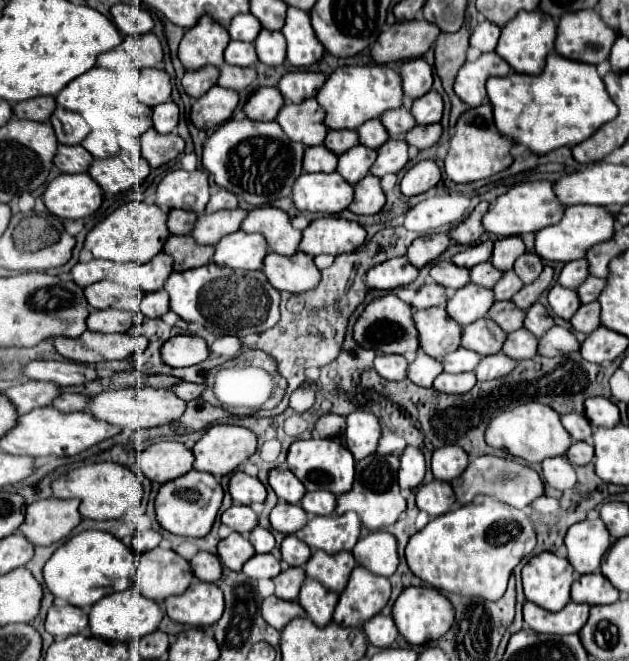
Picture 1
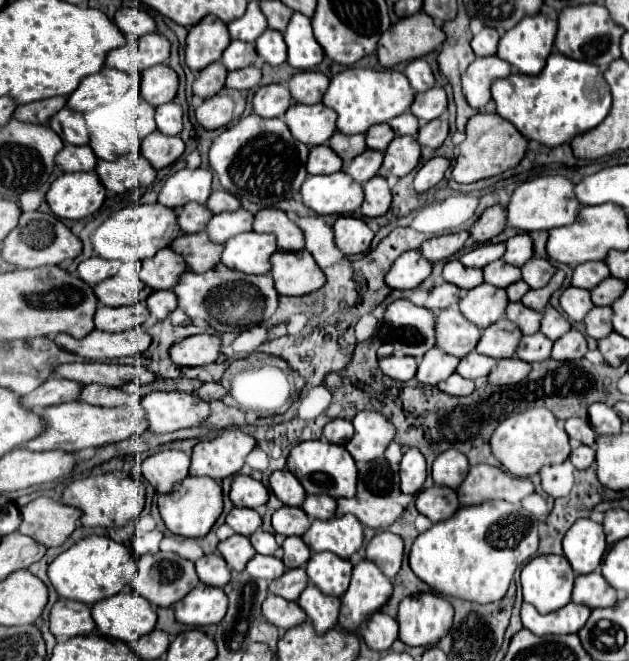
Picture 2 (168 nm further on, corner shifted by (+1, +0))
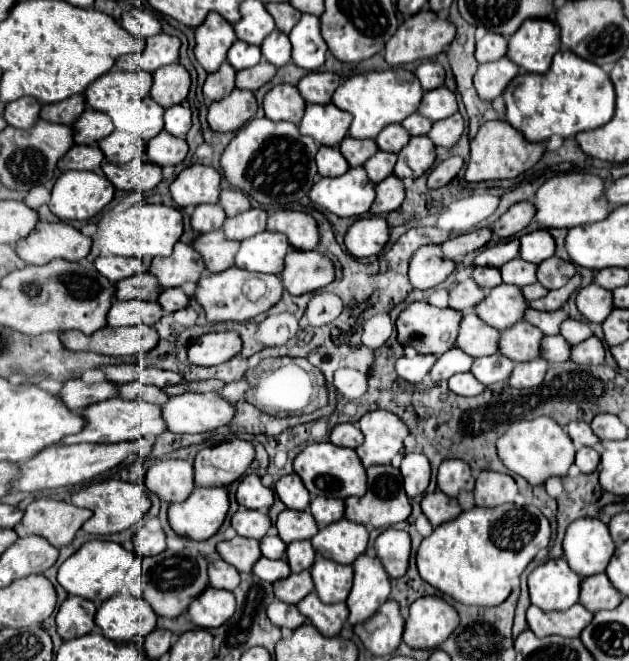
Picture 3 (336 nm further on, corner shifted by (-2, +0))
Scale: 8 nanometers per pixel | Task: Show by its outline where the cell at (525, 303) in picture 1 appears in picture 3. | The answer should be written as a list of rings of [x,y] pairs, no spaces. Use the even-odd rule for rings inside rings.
[[[575,274],[563,288],[551,290],[547,296],[529,302],[529,306],[535,308],[535,310],[557,310],[561,304],[567,302],[567,298],[571,296],[571,292],[575,292],[579,288],[579,284],[581,284],[581,276]]]

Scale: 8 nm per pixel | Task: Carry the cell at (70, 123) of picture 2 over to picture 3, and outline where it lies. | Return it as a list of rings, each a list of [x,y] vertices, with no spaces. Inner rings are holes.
[[[87,108],[73,124],[73,140],[75,144],[97,144],[101,138],[113,132],[111,120],[103,112],[95,112]]]

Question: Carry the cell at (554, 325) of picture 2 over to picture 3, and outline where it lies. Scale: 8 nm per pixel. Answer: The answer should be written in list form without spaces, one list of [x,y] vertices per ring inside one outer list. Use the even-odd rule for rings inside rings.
[[[567,318],[563,324],[561,324],[561,336],[569,342],[569,344],[577,344],[577,342],[583,342],[591,336],[593,332],[589,330],[589,326],[585,322],[577,322],[577,320],[571,320]]]

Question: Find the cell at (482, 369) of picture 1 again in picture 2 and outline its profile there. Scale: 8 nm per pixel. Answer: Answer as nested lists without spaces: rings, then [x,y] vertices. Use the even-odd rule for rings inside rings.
[[[518,356],[504,358],[504,360],[498,360],[498,366],[490,372],[488,382],[496,384],[496,386],[516,384],[516,382],[522,382],[530,374],[530,370],[532,370],[532,366],[524,360],[520,360]]]

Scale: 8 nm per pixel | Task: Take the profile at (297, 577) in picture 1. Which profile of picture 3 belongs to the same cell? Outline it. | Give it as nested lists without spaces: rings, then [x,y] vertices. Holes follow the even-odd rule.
[[[303,570],[299,574],[291,574],[289,578],[277,580],[273,584],[273,590],[275,590],[277,600],[283,600],[287,604],[297,604],[309,592],[313,592],[313,580],[311,580],[309,570]]]

